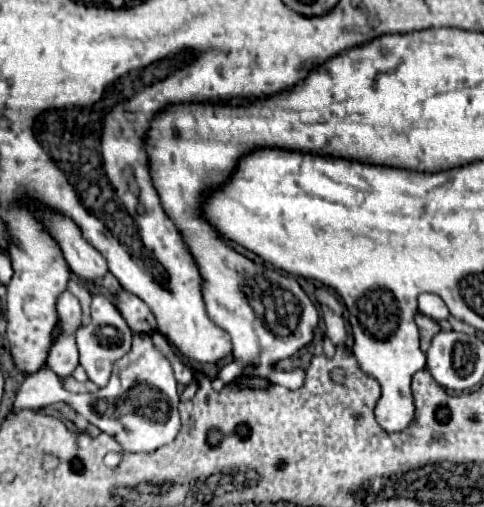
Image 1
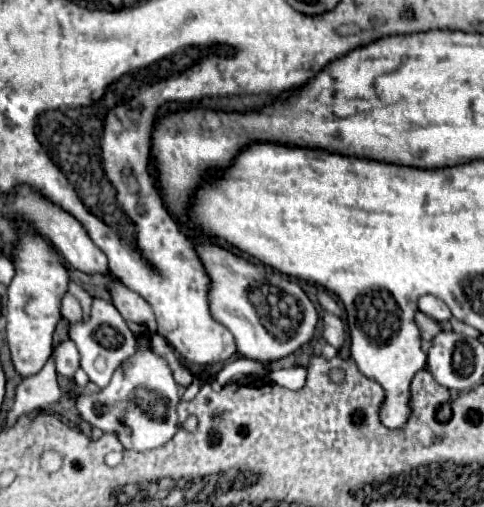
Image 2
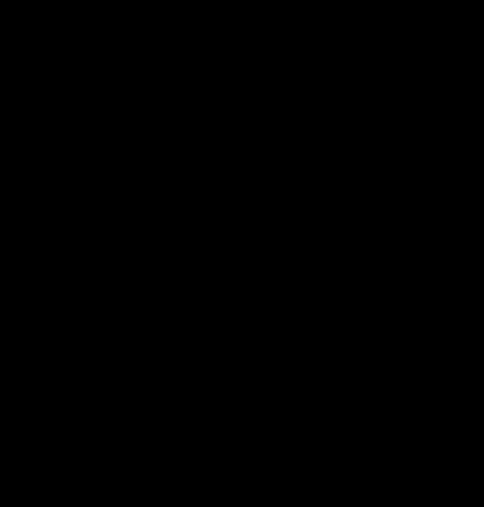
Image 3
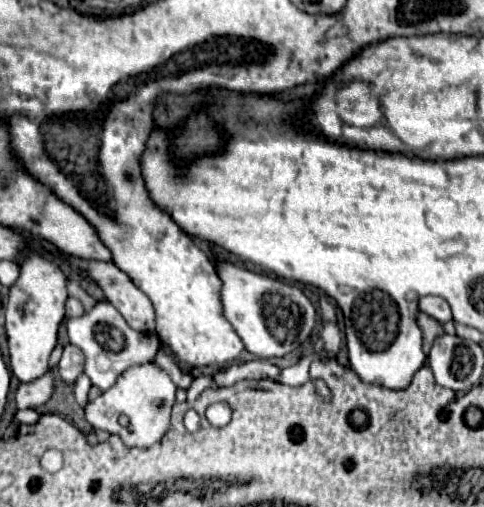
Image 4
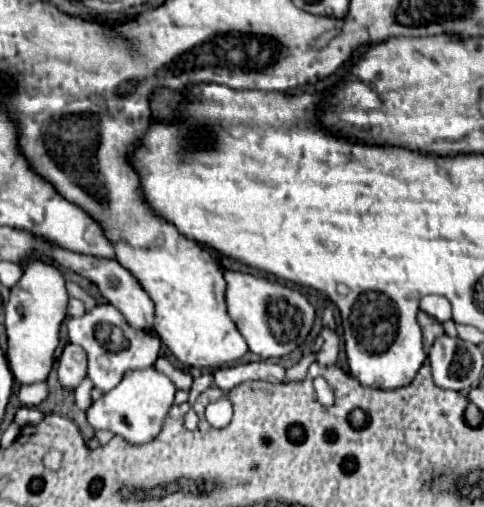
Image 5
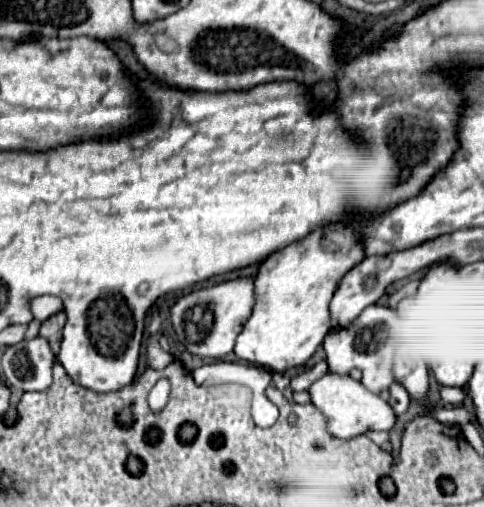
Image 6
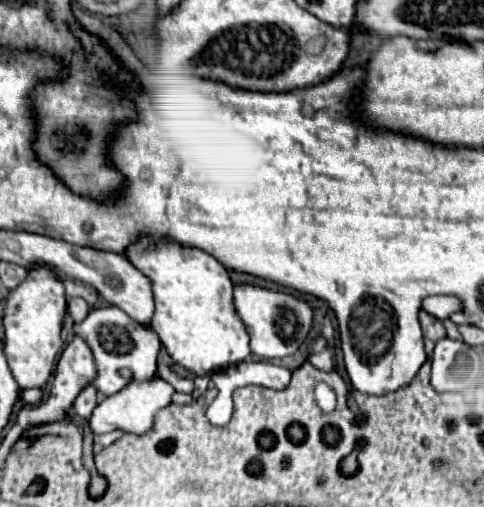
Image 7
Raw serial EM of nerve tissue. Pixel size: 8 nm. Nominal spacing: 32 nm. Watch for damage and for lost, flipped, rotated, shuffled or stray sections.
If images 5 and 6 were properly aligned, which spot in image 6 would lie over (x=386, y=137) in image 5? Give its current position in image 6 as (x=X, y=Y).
(x=97, y=137)

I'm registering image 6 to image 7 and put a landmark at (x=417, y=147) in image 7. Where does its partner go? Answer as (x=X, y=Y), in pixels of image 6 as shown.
(x=66, y=147)

